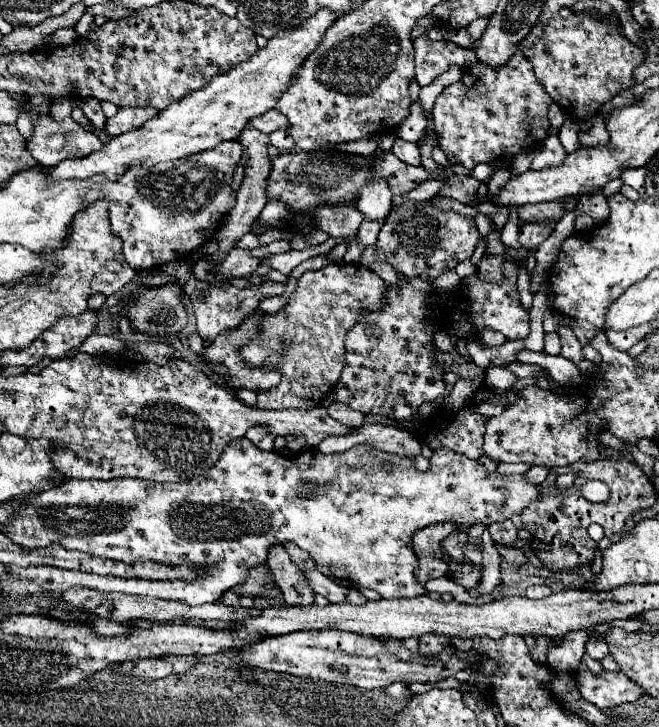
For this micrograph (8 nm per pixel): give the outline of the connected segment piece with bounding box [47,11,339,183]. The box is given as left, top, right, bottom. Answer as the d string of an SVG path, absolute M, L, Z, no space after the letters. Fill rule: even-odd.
M317 11L317 15L307 19L305 25L295 27L293 31L281 31L281 35L273 35L267 47L259 49L249 61L233 67L233 71L225 75L215 75L209 87L193 91L193 95L169 105L139 129L111 137L99 151L93 151L81 159L61 161L49 169L47 177L53 179L53 183L61 179L91 179L95 175L105 175L109 181L117 181L133 167L133 161L139 161L143 167L151 167L163 161L185 159L193 153L213 149L225 139L237 139L249 119L275 107L279 93L285 91L287 83L291 83L291 79L297 75L303 59L307 59L307 55L319 45L321 35L337 17L339 15L333 15L331 11Z

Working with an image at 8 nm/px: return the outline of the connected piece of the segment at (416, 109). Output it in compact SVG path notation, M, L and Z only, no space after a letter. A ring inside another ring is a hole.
M413 103L407 119L403 119L403 123L397 127L395 135L401 139L407 139L409 142L417 143L421 139L421 135L425 133L426 127L427 119L425 119L419 103Z

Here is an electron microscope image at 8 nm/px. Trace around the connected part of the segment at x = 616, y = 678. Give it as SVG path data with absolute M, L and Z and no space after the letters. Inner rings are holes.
M579 667L577 679L581 679L579 691L583 699L597 705L599 709L613 709L621 703L635 701L643 695L643 689L637 687L637 683L633 683L633 679L629 679L623 671L607 671L605 675L595 677L589 671L581 671Z

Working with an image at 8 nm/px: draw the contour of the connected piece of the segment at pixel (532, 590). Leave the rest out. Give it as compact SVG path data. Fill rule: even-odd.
M533 585L527 588L526 596L530 599L541 599L549 596L552 589L546 585Z

